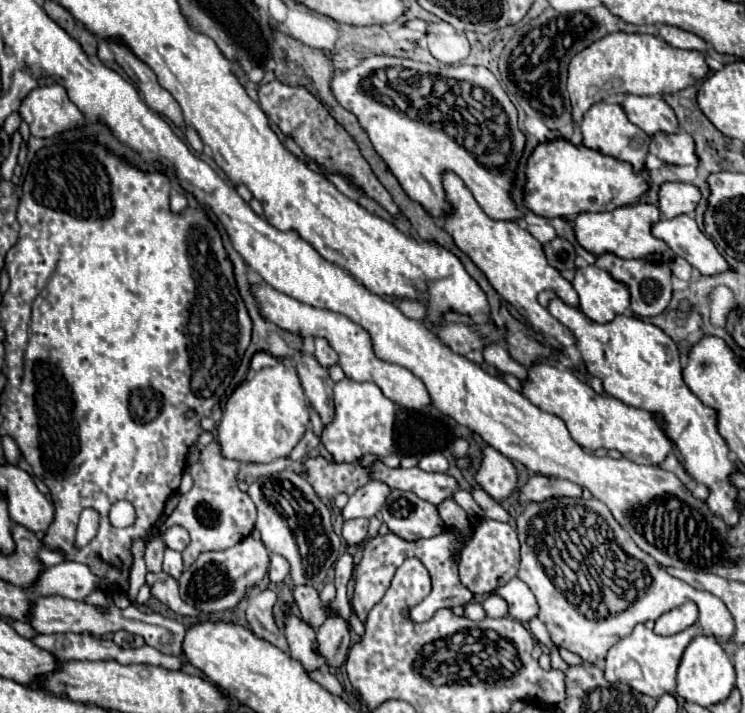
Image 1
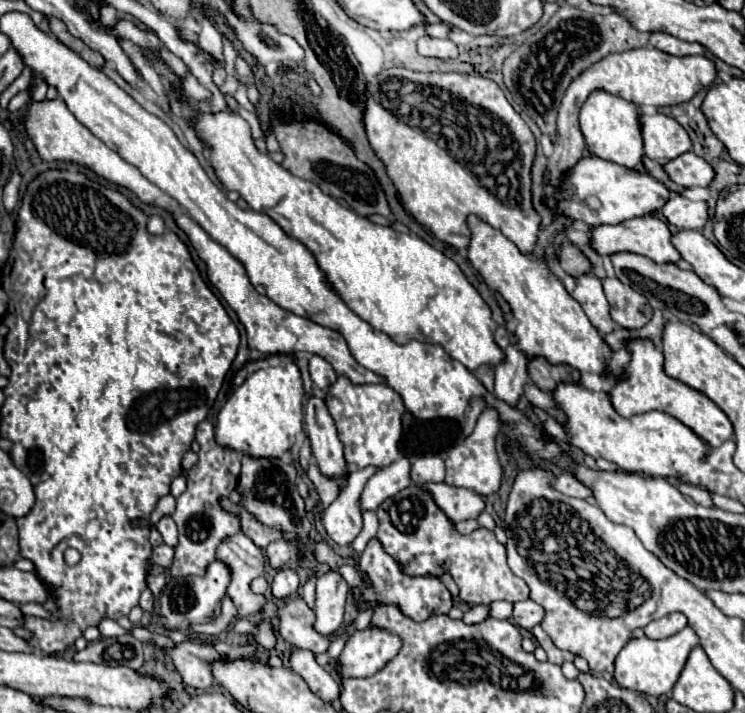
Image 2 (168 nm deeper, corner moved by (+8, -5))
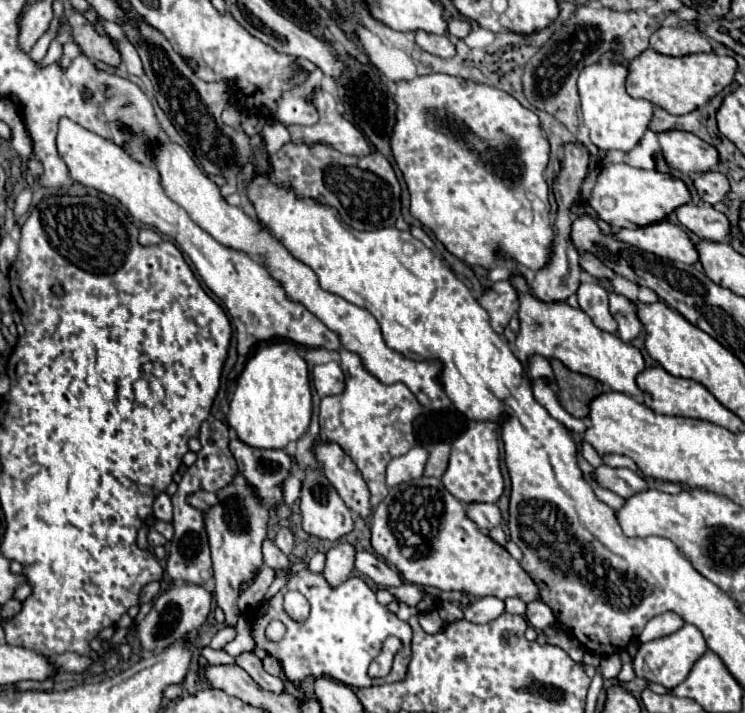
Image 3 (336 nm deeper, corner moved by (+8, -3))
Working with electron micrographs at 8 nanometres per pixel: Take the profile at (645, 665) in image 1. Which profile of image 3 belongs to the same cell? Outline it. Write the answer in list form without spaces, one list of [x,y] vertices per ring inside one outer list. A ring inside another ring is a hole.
[[[684,624],[684,628],[680,628],[672,636],[664,636],[664,638],[656,638],[646,644],[640,644],[634,654],[632,664],[634,664],[634,672],[638,678],[646,682],[662,684],[666,688],[674,688],[686,680],[690,668],[704,652],[706,652],[706,642],[704,642],[702,632],[692,624]]]

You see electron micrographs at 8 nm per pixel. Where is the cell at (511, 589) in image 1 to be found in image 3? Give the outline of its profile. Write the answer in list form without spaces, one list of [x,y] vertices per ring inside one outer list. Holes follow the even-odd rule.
[[[534,600],[534,602],[528,602],[526,606],[526,620],[530,626],[534,626],[536,632],[540,632],[554,622],[554,616],[552,616],[552,610],[542,600]]]

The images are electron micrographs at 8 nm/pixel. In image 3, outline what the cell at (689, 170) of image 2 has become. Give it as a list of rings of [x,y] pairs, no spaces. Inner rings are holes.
[[[718,170],[700,172],[694,176],[694,188],[698,196],[708,204],[718,204],[728,194],[728,178]]]

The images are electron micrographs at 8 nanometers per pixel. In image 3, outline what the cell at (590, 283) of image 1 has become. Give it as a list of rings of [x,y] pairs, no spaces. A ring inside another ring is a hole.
[[[582,282],[578,286],[578,304],[592,318],[592,322],[610,334],[616,332],[616,320],[608,312],[608,292],[598,282]]]

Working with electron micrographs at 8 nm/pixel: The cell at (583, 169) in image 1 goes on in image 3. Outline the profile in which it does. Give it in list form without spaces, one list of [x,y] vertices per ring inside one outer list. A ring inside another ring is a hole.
[[[618,162],[600,168],[588,204],[594,208],[598,218],[608,222],[616,232],[618,228],[630,228],[634,224],[644,226],[664,220],[668,214],[672,214],[678,206],[686,204],[688,200],[690,200],[690,192],[680,178],[656,170],[632,168],[624,162]]]

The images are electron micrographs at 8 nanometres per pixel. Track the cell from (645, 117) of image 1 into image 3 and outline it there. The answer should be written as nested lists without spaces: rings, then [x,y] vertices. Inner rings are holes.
[[[684,130],[658,132],[658,144],[670,168],[684,174],[698,174],[716,168],[716,150],[698,136]]]

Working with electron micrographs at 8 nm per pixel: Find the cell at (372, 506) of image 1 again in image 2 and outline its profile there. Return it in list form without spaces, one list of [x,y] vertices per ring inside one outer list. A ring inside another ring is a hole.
[[[400,458],[386,468],[380,468],[362,492],[362,510],[376,510],[386,498],[398,494],[410,484],[410,460]]]

